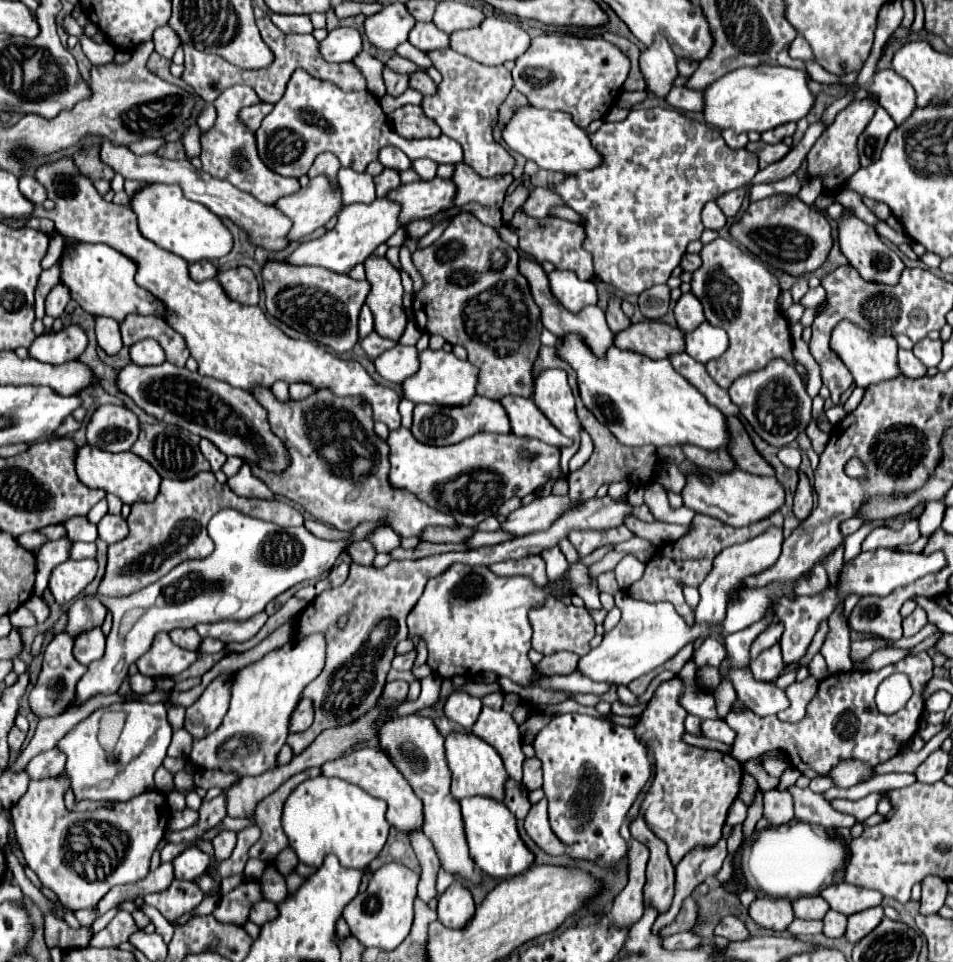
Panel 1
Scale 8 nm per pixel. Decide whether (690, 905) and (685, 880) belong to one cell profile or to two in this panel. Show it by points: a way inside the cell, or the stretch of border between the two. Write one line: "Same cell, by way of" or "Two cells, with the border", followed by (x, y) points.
Two cells, with the border (659, 935), (659, 931), (663, 927), (671, 924), (676, 919), (683, 901), (687, 897), (691, 897)

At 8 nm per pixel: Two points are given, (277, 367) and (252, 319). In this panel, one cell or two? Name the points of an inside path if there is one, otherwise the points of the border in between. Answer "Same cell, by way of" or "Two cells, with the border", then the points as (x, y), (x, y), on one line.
Same cell, by way of (261, 345)

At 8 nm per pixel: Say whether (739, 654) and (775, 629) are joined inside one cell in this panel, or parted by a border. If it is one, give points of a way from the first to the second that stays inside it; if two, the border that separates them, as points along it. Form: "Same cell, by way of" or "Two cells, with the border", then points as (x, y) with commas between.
Two cells, with the border (751, 659), (749, 649), (752, 642), (775, 619)

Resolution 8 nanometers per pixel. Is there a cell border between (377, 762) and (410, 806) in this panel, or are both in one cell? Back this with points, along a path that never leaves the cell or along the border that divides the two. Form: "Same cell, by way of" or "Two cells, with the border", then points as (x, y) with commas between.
Same cell, by way of (410, 803)

